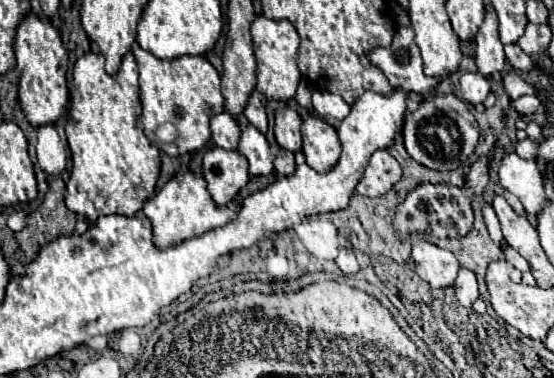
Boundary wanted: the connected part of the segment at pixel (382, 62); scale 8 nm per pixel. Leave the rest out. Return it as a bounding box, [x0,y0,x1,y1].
[368,28,440,94]

